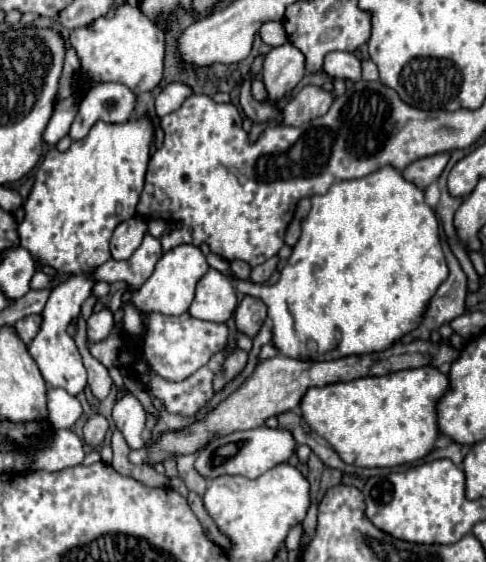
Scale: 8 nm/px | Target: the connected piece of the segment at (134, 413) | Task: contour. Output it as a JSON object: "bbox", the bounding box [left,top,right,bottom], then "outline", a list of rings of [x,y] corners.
{"bbox":[113,392,147,450],"outline":[[[125,392],[123,400],[115,402],[113,420],[131,450],[139,450],[145,446],[145,438],[143,438],[145,436],[143,434],[145,432],[145,418],[147,418],[147,414],[145,414],[143,406],[139,404],[139,400],[131,392]]]}

